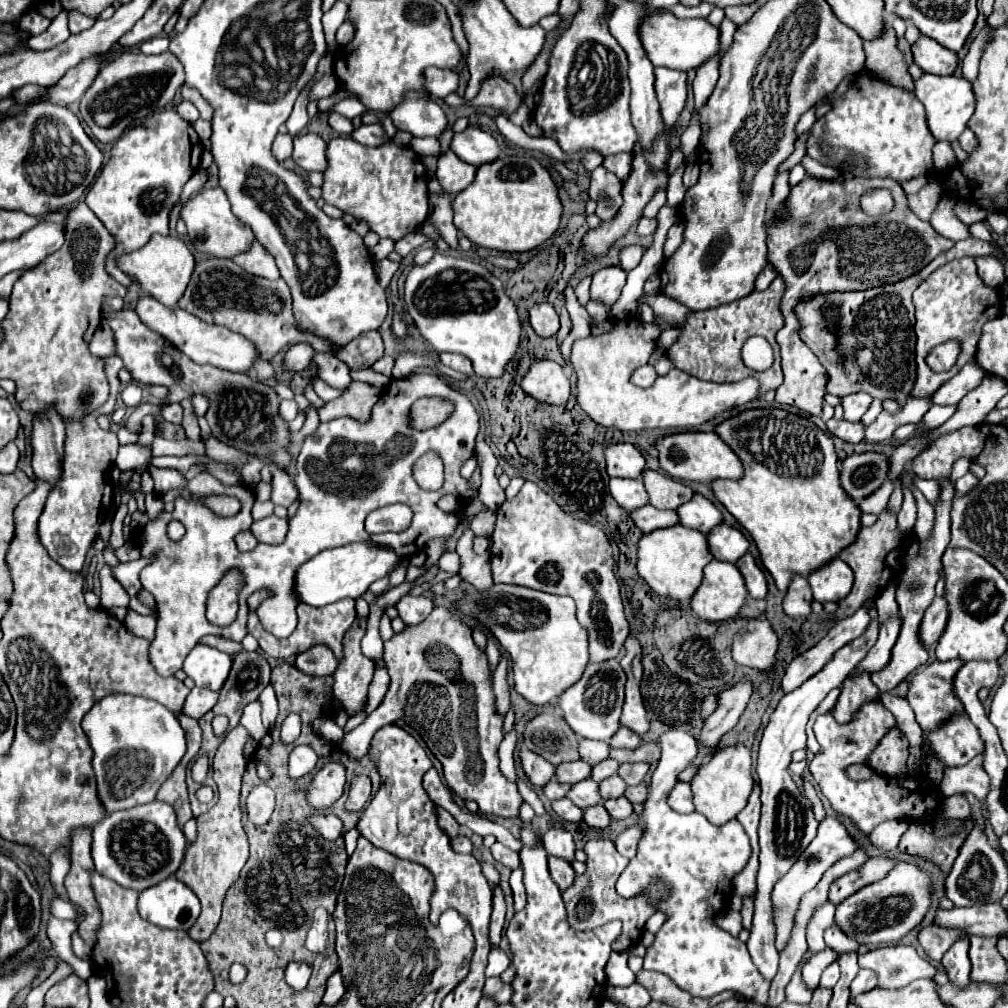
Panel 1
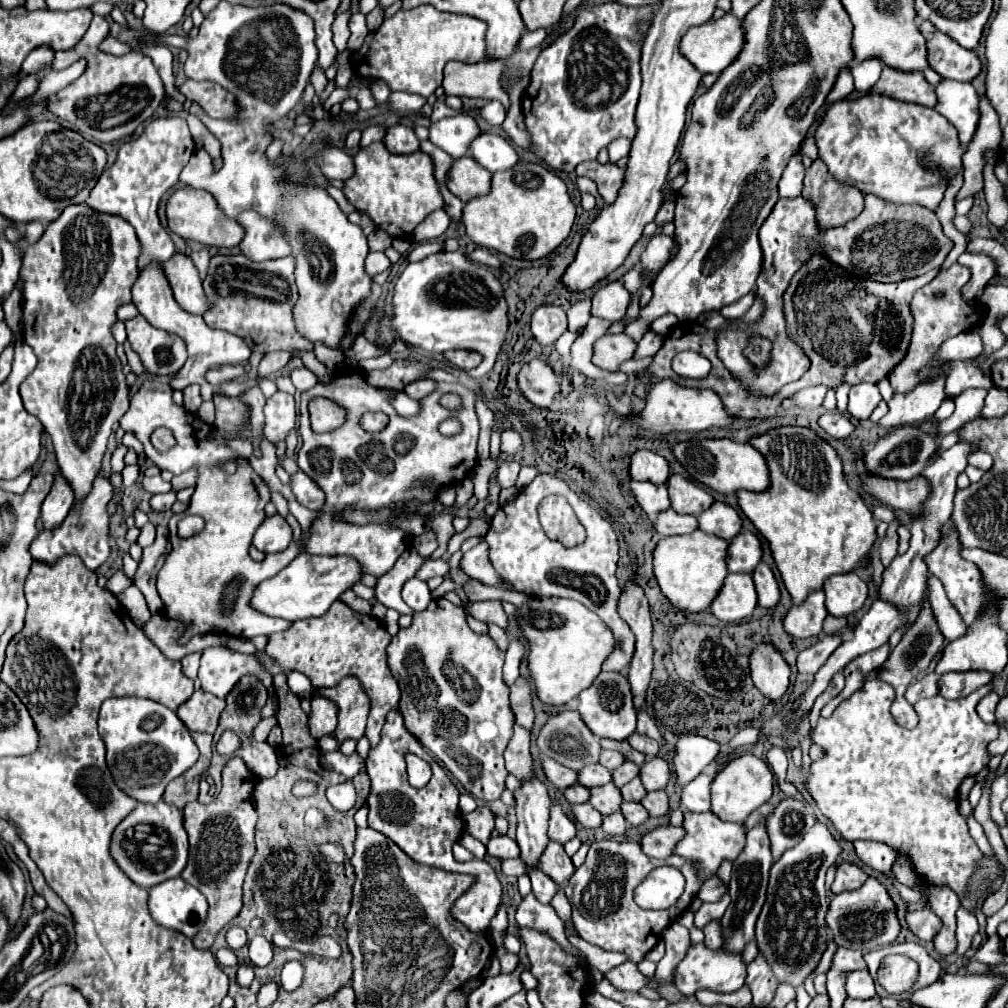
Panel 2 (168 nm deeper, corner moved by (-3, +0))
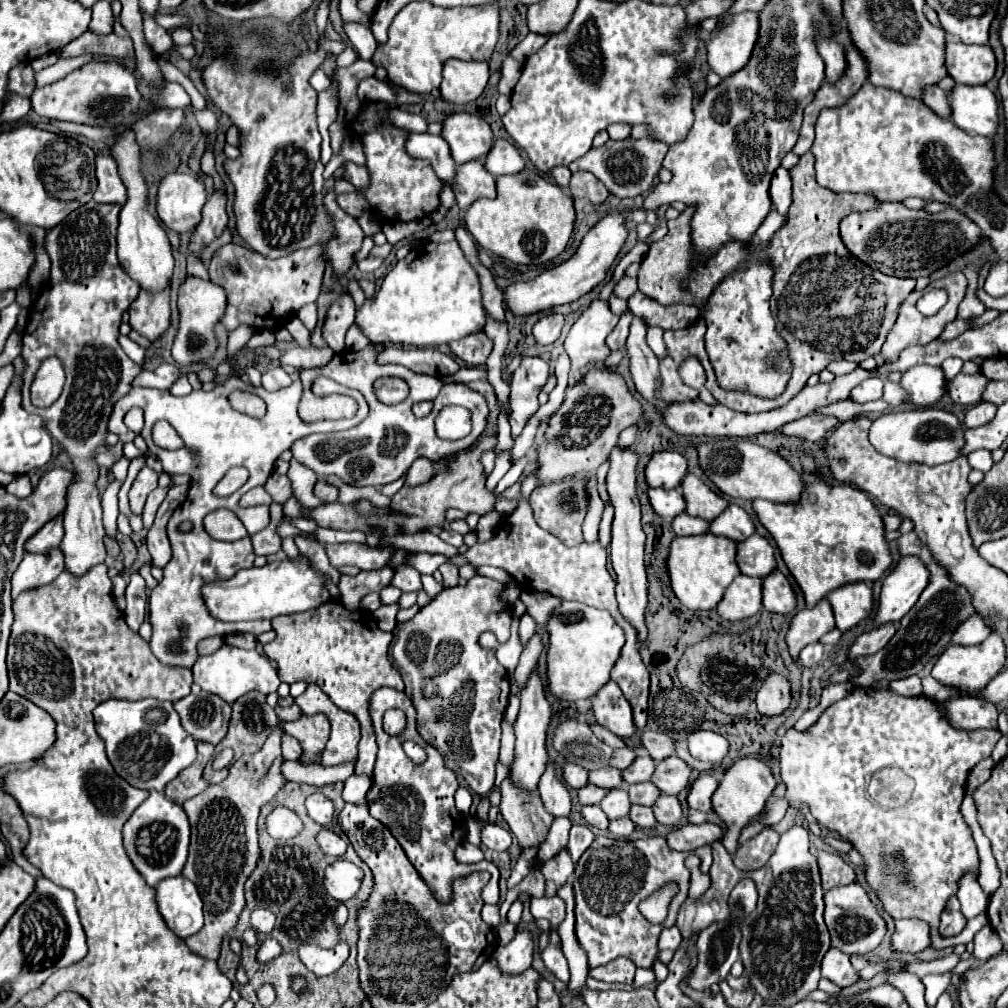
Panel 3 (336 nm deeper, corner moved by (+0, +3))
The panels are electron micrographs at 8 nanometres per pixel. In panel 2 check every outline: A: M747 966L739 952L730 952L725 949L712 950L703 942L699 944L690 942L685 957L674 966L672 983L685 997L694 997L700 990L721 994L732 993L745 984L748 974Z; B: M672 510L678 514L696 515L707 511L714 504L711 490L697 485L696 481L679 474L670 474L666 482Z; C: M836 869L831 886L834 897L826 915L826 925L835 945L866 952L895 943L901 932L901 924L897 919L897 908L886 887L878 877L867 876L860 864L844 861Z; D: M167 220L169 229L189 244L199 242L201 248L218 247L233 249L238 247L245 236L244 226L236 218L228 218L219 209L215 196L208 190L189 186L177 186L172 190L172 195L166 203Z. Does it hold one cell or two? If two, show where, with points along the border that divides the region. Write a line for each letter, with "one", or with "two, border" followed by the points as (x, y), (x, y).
A: one
B: one
C: two, border (869, 877), (859, 887), (849, 891), (841, 891), (834, 895)
D: one

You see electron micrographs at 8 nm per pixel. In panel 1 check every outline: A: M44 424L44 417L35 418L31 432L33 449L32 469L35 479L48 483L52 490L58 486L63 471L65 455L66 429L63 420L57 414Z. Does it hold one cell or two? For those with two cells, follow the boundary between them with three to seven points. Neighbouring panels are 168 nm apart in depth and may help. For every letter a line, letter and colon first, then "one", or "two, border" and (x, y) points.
A: one

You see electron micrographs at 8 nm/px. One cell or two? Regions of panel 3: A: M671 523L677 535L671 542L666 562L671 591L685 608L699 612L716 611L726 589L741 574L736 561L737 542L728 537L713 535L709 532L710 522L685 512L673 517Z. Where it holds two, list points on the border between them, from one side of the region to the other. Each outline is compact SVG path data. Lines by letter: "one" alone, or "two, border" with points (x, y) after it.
A: two, border (708, 532), (692, 534), (677, 536)

